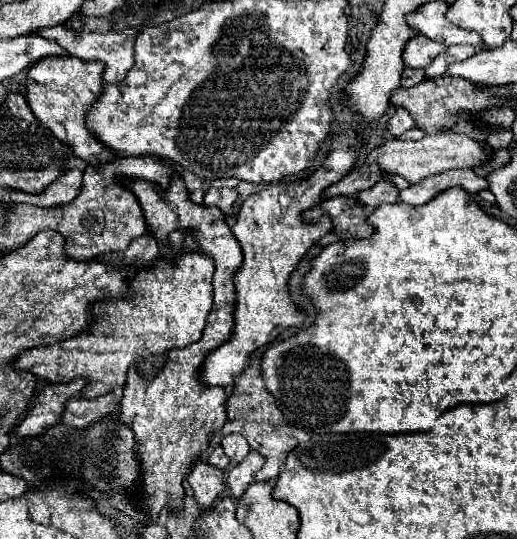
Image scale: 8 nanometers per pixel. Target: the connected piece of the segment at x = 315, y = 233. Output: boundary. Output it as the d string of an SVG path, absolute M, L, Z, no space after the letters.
M348 129L338 137L334 137L328 165L316 169L306 179L280 181L262 187L260 191L248 195L246 201L240 205L240 211L236 215L236 225L232 227L232 233L244 251L244 263L234 277L236 281L234 331L228 343L214 349L210 357L206 357L200 373L204 375L204 383L222 385L222 387L234 385L234 379L246 367L246 357L252 351L274 341L284 329L292 325L302 325L304 317L302 313L298 313L296 305L292 303L286 283L290 273L296 269L298 261L304 257L304 253L332 229L326 217L322 217L322 221L318 223L306 223L302 221L300 213L314 207L322 199L322 191L328 185L338 183L354 167L358 147L360 147L358 131Z

